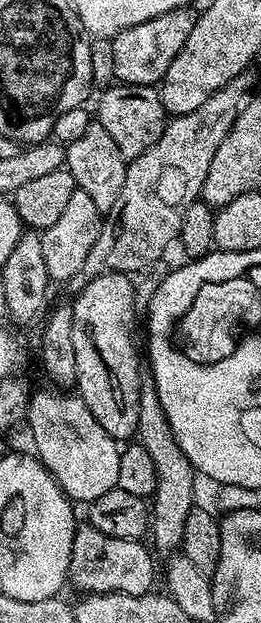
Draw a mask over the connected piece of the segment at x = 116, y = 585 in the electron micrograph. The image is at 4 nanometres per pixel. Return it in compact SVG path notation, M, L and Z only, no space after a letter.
M90 524L78 527L73 536L71 553L70 585L88 594L145 594L155 582L155 562L151 559L152 551L143 547L139 540L121 540L110 538Z

